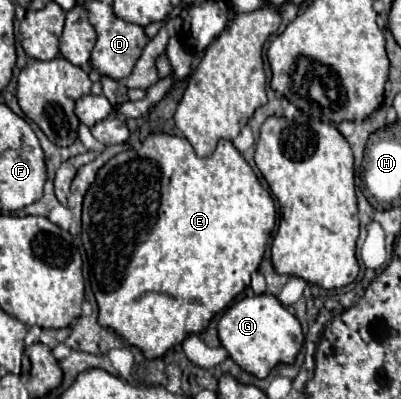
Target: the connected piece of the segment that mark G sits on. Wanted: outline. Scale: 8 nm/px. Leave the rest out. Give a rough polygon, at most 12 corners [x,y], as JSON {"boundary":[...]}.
{"boundary":[[268,293],[218,323],[228,355],[260,379],[304,343],[296,315]]}

